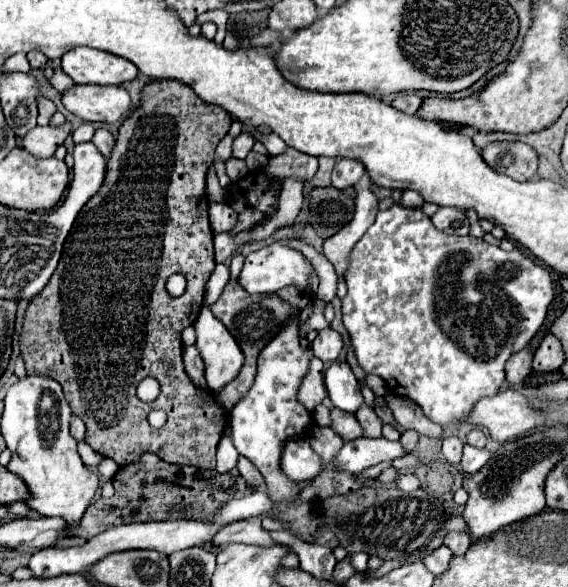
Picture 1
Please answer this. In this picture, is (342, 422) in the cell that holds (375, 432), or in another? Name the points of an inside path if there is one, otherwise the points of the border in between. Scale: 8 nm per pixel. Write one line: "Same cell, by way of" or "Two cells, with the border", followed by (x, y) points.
Two cells, with the border (356, 415), (358, 423), (361, 425), (363, 431), (362, 437)

